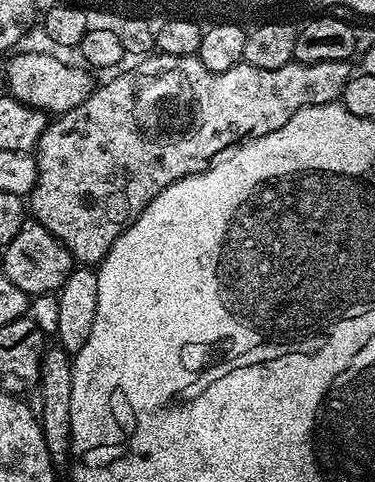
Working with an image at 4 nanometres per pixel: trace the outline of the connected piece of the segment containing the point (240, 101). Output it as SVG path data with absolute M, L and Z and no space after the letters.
M157 53L134 65L137 66L130 73L118 72L116 75L113 75L118 75L118 77L111 78L106 85L99 86L98 84L81 105L66 113L54 116L48 122L35 148L37 182L32 193L27 198L27 205L31 210L32 220L38 221L43 227L47 227L47 231L51 231L51 235L55 235L55 239L59 239L67 247L67 251L72 255L74 262L81 267L100 266L101 262L105 260L105 256L111 251L115 239L119 239L119 235L127 232L135 223L135 219L139 219L139 215L143 215L145 208L163 190L171 187L171 183L208 169L230 147L236 147L255 137L271 135L271 131L279 131L279 127L283 127L283 123L287 123L287 119L291 119L291 115L295 115L301 109L306 109L312 105L334 104L340 98L343 87L347 87L351 76L349 61L311 63L310 65L290 63L283 67L275 67L274 69L260 69L254 65L242 63L222 73L216 73L215 71L207 71L207 67L203 67L201 58L196 55L191 57L176 57L175 55L167 55L166 53Z

